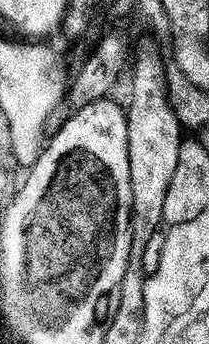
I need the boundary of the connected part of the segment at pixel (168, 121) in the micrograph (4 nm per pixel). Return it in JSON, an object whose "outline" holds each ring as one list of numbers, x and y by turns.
{"outline":[[154,43,151,44,140,46,136,56,134,53,133,63,129,68,131,101,125,105,127,113,125,127,129,146,129,186,133,190,132,217,136,221,159,222,163,219,166,187,169,186,173,172,177,169,178,147,181,146,185,136,167,97,167,83,163,70,164,57,159,57,160,49]]}

